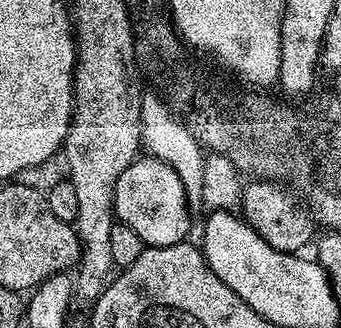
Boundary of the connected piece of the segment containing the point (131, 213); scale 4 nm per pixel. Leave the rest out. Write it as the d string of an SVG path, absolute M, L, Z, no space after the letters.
M150 155L140 156L117 179L115 188L115 216L118 224L133 227L141 235L144 246L169 247L187 241L191 229L191 215L185 187L177 171Z

